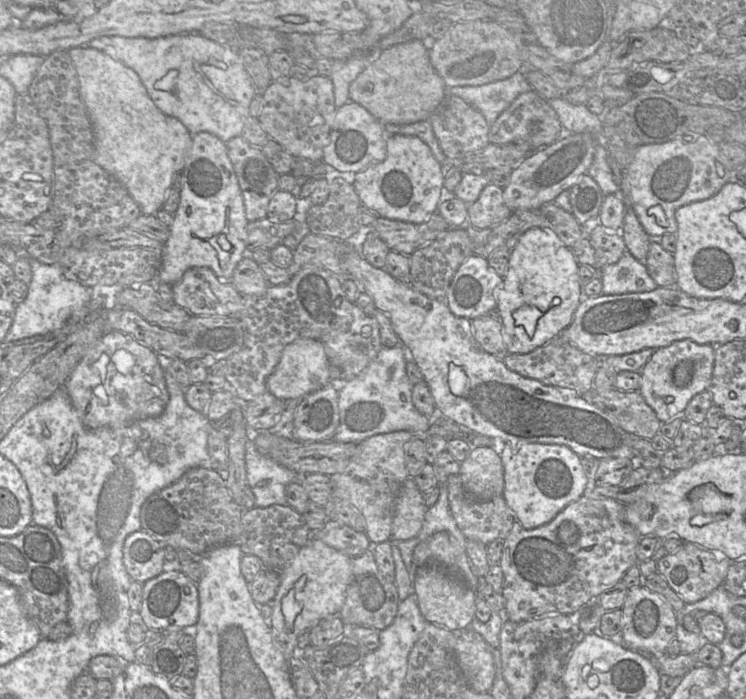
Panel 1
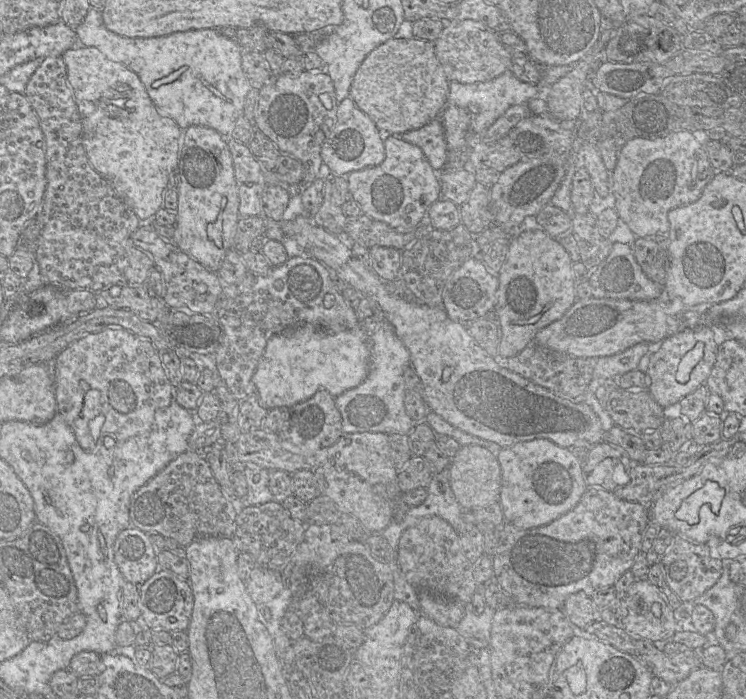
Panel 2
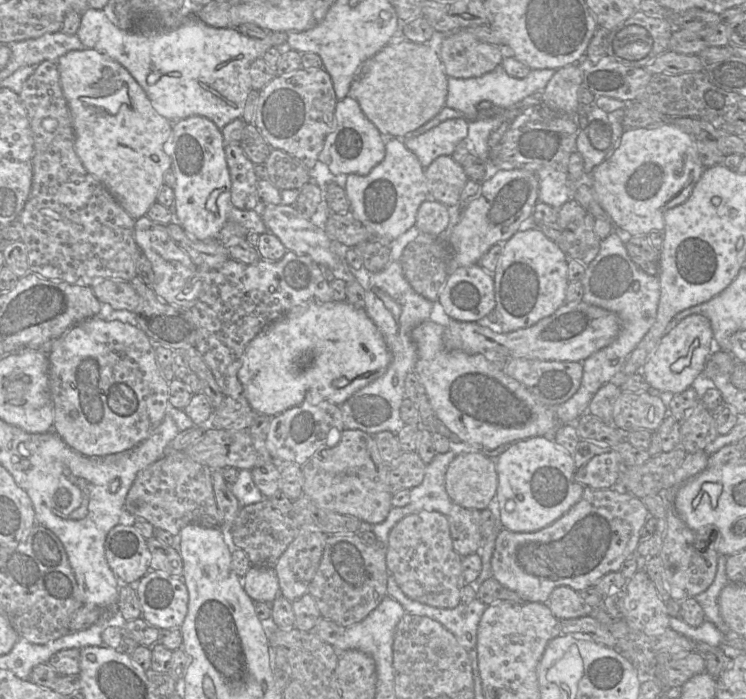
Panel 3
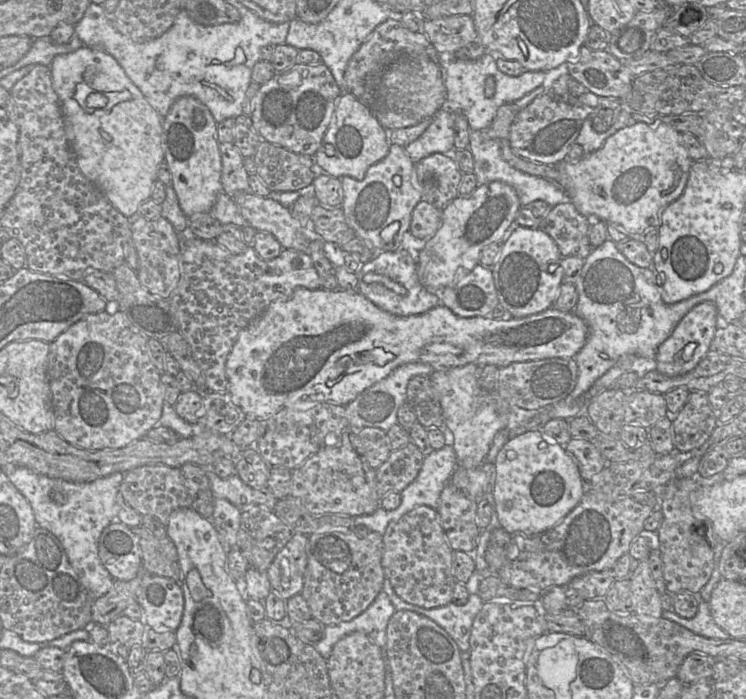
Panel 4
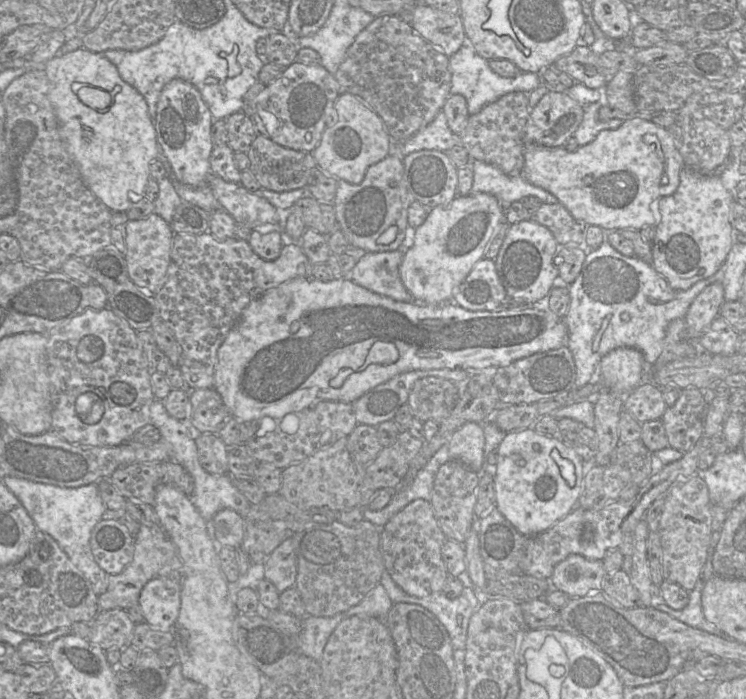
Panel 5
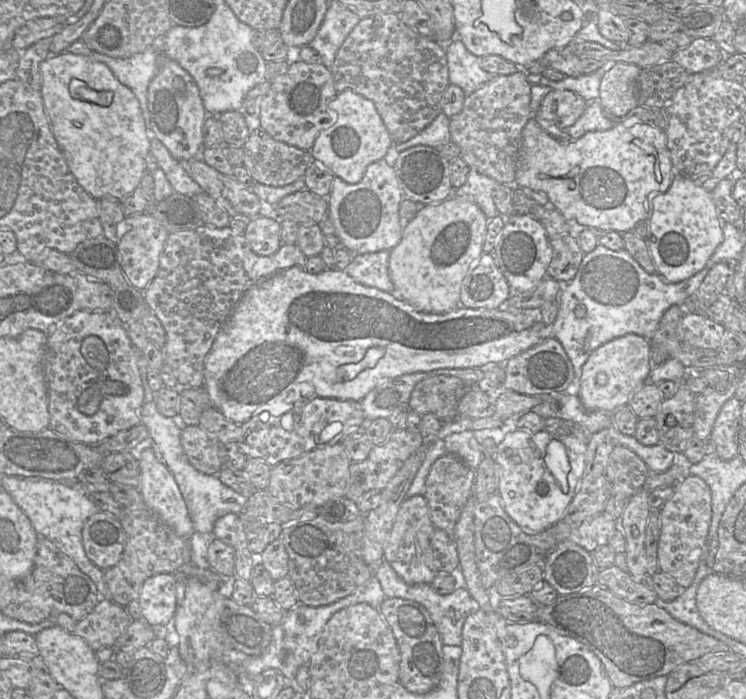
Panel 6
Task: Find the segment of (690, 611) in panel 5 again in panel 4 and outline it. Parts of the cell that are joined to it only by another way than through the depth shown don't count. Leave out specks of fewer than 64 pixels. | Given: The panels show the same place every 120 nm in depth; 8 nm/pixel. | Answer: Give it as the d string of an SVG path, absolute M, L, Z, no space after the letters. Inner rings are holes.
M699 593L693 594L698 602L698 611L693 618L687 619L679 616L675 611L663 610L662 617L673 621L693 633L706 638L727 639L730 635L720 628L711 616L708 602L703 600Z

